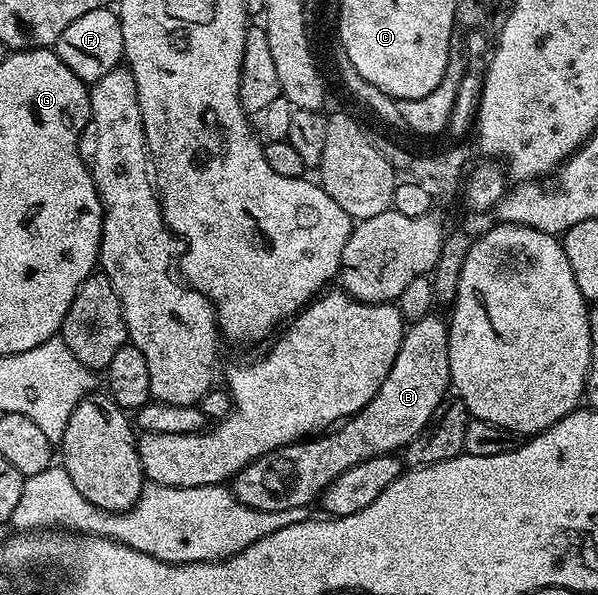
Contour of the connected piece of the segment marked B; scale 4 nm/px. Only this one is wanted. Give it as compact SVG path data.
M438 313L413 320L405 328L402 348L396 353L396 361L392 361L392 369L388 369L388 377L384 377L384 385L380 385L376 397L372 397L364 409L317 437L289 443L287 447L264 453L264 457L256 457L256 461L244 465L232 480L234 496L252 509L309 508L310 503L317 504L324 489L328 489L340 473L352 469L352 465L360 465L360 461L377 455L401 452L412 437L428 425L432 413L436 413L451 390L449 340L447 320L443 316L441 319Z

